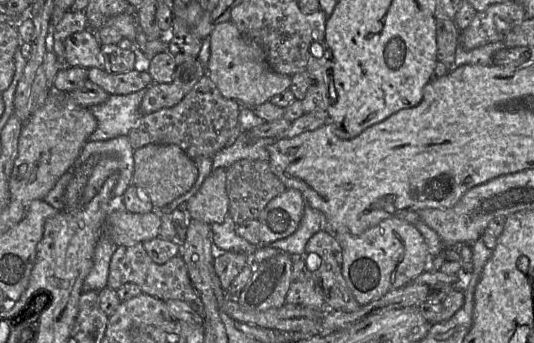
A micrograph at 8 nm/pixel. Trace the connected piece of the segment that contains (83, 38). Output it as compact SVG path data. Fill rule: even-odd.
M85 29L66 38L64 42L65 59L68 66L80 66L86 69L104 69L104 57L101 44L94 31Z

